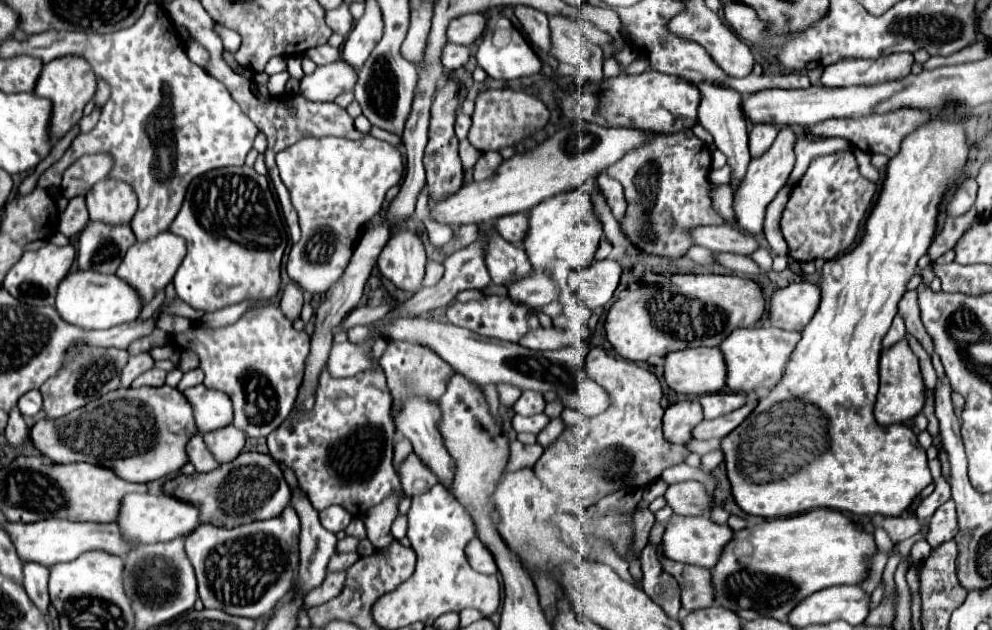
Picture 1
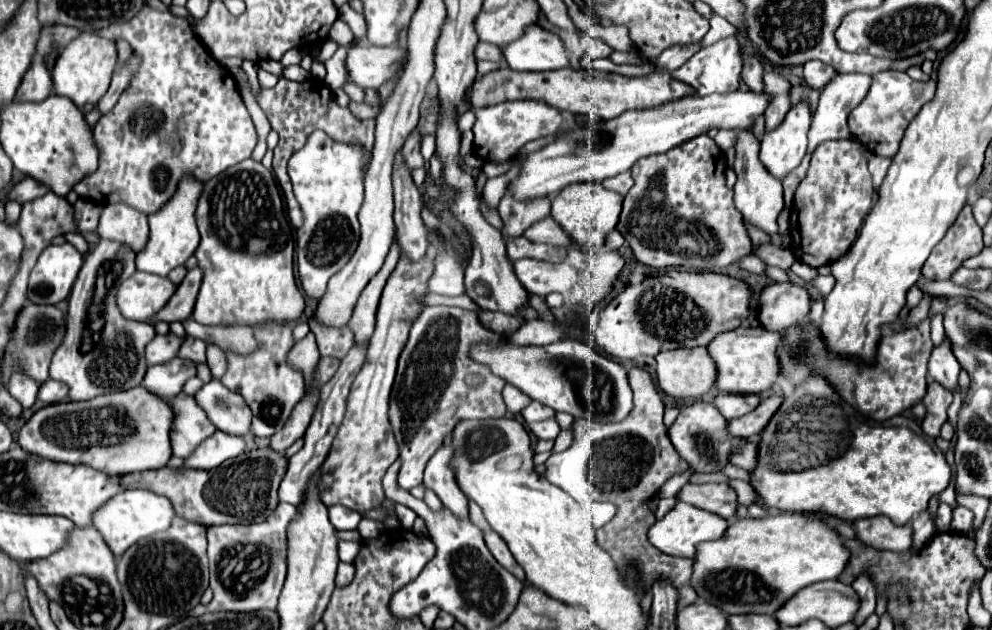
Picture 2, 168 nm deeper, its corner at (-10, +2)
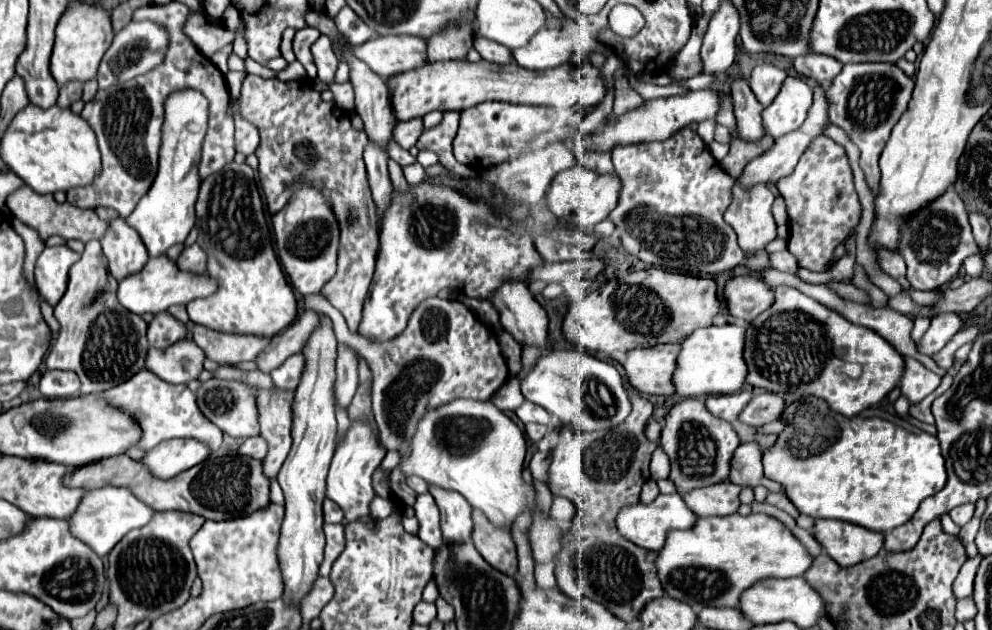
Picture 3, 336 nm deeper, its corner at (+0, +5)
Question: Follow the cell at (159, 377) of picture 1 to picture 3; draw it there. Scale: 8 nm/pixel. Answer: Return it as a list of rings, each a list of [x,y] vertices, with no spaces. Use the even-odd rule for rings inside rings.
[[[180,339],[168,349],[150,349],[146,369],[168,383],[188,383],[198,379],[206,355],[192,339]]]

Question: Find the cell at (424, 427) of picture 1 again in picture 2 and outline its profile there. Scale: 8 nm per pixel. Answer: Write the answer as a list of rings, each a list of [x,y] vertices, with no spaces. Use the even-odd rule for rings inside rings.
[[[450,436],[442,442],[438,452],[430,458],[424,484],[432,488],[444,506],[448,506],[456,516],[468,516],[468,498],[462,490],[458,490],[458,482],[454,480],[454,468],[450,468],[450,460],[454,456],[454,448],[450,448]]]

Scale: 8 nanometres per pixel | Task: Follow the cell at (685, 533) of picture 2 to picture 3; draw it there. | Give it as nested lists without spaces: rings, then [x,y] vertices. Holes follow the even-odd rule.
[[[678,493],[670,495],[658,495],[652,503],[642,503],[638,501],[636,505],[626,505],[620,509],[616,515],[616,527],[622,537],[628,541],[636,543],[638,547],[650,549],[650,551],[660,551],[666,541],[666,533],[672,529],[690,529],[696,523],[696,515],[686,507],[682,497]]]

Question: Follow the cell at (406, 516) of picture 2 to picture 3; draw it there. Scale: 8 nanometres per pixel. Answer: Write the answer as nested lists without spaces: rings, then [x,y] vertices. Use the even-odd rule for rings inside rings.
[[[374,497],[372,499],[372,505],[370,505],[370,517],[372,519],[384,519],[392,513],[392,503],[388,499],[382,499],[382,497]]]

